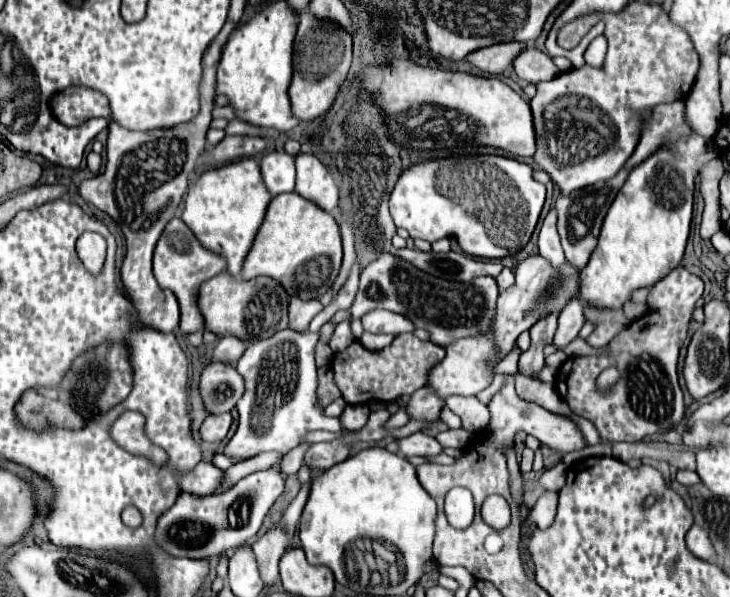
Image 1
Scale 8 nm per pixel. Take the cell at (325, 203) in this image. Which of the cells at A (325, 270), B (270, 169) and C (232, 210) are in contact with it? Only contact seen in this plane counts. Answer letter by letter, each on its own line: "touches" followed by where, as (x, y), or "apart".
A: touches (313, 202)
B: touches (295, 173)
C: apart

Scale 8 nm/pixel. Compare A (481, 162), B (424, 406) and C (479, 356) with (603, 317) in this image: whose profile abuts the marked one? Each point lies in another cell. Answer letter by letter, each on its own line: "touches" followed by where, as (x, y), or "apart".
A: apart
B: apart
C: apart

